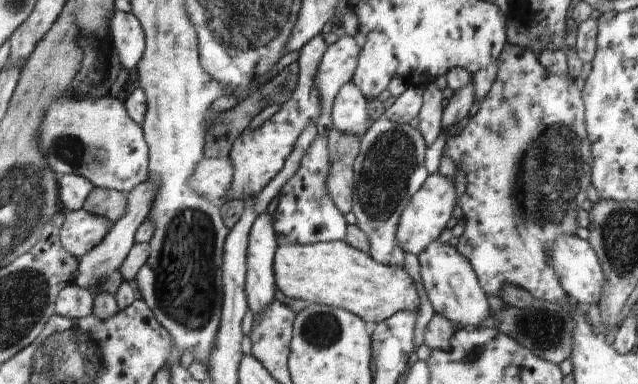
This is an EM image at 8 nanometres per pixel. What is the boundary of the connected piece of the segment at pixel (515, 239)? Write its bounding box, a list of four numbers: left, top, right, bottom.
[442,45,591,304]

